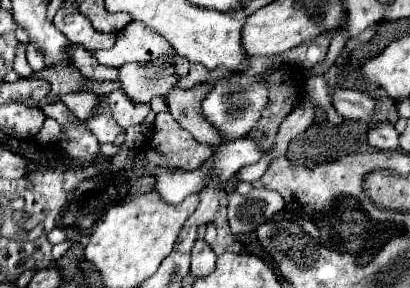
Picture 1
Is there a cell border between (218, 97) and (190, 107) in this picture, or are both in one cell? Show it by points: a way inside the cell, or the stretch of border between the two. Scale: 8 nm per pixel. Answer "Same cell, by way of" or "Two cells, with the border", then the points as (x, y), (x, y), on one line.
Two cells, with the border (213, 85), (213, 89), (209, 90), (206, 98), (202, 101), (202, 111), (206, 119), (219, 129), (223, 138), (225, 138), (225, 142)

